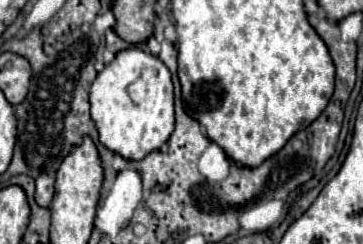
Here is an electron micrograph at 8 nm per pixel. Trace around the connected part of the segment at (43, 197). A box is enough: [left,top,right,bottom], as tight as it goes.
[36,173,54,207]

